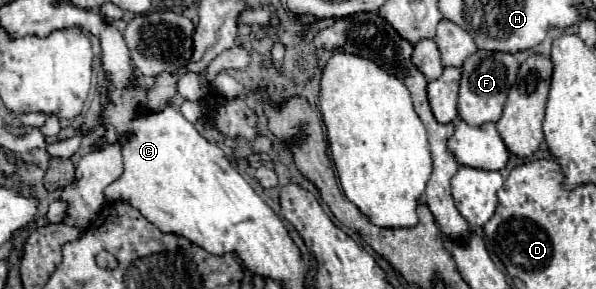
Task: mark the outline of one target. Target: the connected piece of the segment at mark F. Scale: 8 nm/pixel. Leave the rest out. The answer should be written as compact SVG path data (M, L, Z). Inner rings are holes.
M476 51L462 65L462 81L460 81L460 97L458 97L458 115L468 125L484 125L490 121L498 121L502 117L502 109L508 97L510 87L516 81L518 61L512 53L500 51Z

